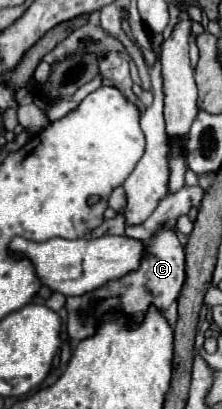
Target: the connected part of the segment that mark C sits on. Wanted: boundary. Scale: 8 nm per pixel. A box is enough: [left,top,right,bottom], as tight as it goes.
[66,229,186,341]

